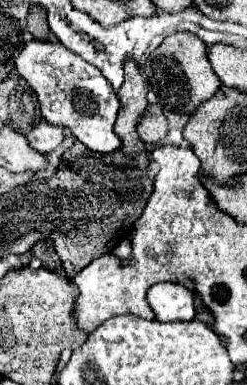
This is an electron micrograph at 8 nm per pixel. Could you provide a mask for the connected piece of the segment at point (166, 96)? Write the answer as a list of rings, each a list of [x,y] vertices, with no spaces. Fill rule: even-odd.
[[[177,31],[173,35],[169,35],[147,59],[145,63],[145,73],[149,77],[149,85],[151,89],[157,93],[159,103],[165,109],[171,109],[175,113],[185,113],[191,115],[195,111],[195,107],[199,103],[203,103],[205,99],[211,99],[221,81],[217,79],[209,59],[207,59],[207,47],[205,43],[189,33],[189,31]]]

